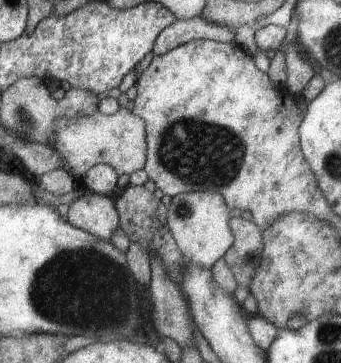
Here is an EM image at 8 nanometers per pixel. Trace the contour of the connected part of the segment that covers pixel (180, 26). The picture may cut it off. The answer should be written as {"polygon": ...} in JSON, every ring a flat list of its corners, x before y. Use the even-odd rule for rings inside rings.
{"polygon":[[200,16,176,20,158,33,151,52,153,57,163,55,179,45,199,39,230,43,235,39,235,32,232,27,211,23]]}

